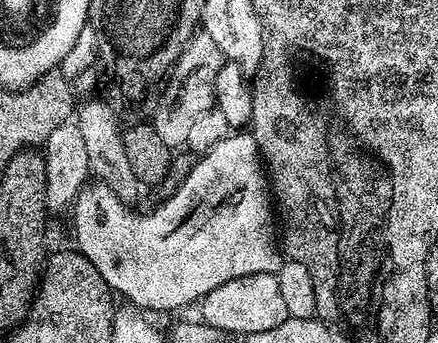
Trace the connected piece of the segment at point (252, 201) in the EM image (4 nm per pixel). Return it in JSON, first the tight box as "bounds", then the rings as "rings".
{"bounds":[71,131,283,313],"rings":[[[233,131],[228,137],[222,137],[208,149],[205,154],[198,156],[193,165],[193,170],[185,177],[185,182],[174,188],[172,197],[164,198],[149,214],[132,213],[130,206],[121,201],[119,195],[111,187],[102,183],[86,183],[77,193],[71,206],[73,213],[73,237],[76,248],[83,254],[90,263],[103,275],[103,279],[113,290],[114,294],[121,293],[126,302],[130,305],[137,306],[141,311],[147,309],[158,309],[159,312],[165,313],[168,309],[181,309],[184,305],[200,302],[201,298],[207,296],[215,287],[223,287],[223,283],[231,283],[231,279],[239,279],[247,275],[259,275],[260,273],[272,273],[276,275],[281,270],[283,260],[282,250],[279,248],[279,237],[273,234],[273,221],[275,225],[275,213],[271,208],[271,193],[267,188],[267,177],[263,172],[263,162],[261,154],[257,151],[257,144],[253,138],[252,132]]]}

